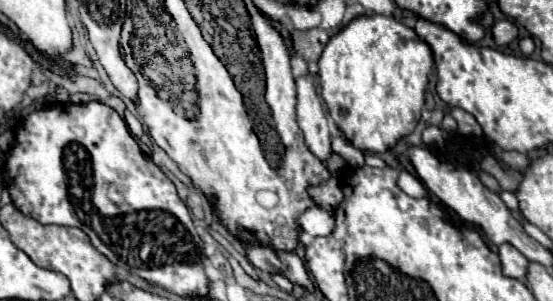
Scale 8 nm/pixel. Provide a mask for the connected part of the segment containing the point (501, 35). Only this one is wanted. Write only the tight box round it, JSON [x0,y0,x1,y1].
[492,20,518,44]

